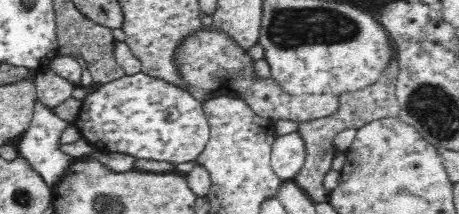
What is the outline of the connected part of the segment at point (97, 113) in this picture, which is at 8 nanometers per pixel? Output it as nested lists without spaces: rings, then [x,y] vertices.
[[[142,72],[97,84],[88,90],[76,122],[82,137],[95,148],[137,159],[169,161],[173,165],[196,162],[210,137],[201,100],[178,86]]]

